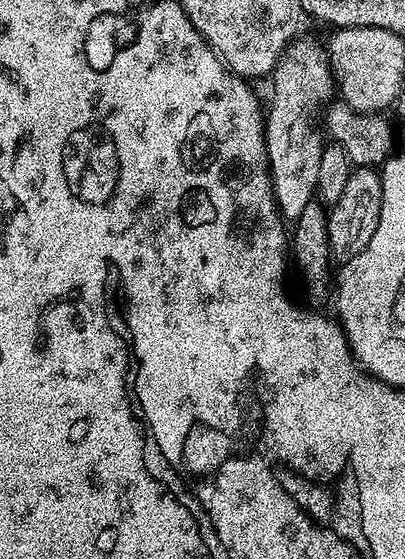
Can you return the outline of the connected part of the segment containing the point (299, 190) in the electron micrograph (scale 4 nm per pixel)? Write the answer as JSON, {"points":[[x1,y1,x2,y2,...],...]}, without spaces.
{"points":[[294,38,282,53,281,60,273,66,273,100,269,107,267,103,263,115,273,197,282,218,289,221,301,216,303,209,316,196,319,161,327,146,319,130,319,116,335,95,335,80,329,67,328,50,322,44,320,47,313,39,301,38]]}

